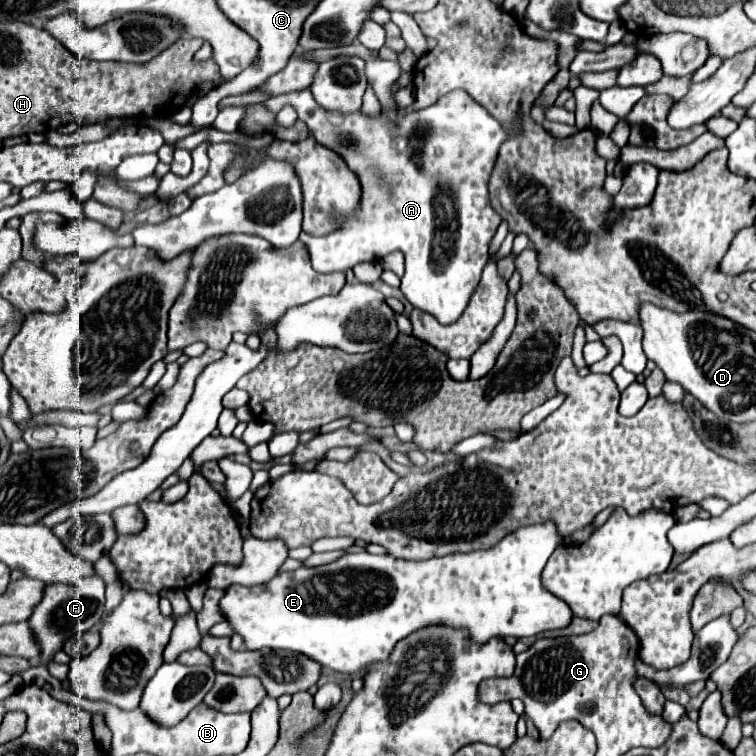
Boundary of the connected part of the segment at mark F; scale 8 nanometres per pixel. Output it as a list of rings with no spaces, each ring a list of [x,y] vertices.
[[[96,576],[90,580],[76,584],[50,584],[44,592],[42,602],[34,608],[30,616],[30,628],[36,634],[36,640],[42,644],[42,656],[40,662],[48,664],[50,658],[62,648],[62,644],[78,634],[78,632],[88,632],[92,626],[100,622],[100,616],[104,614],[104,582]]]

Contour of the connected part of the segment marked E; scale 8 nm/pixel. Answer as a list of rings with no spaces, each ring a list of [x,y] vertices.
[[[548,520],[510,532],[510,536],[504,536],[490,550],[466,554],[454,552],[450,556],[430,558],[424,562],[410,562],[394,556],[374,556],[368,552],[346,554],[338,562],[326,566],[298,568],[294,572],[276,574],[266,584],[250,588],[232,584],[226,588],[220,600],[220,608],[224,620],[236,634],[242,636],[246,650],[292,650],[306,654],[324,668],[332,668],[344,674],[354,674],[360,670],[368,672],[370,664],[390,656],[398,640],[432,624],[464,628],[468,630],[470,638],[480,644],[494,636],[522,638],[566,628],[572,622],[574,612],[564,600],[556,598],[540,584],[540,574],[560,542],[562,536],[558,536],[556,524]]]

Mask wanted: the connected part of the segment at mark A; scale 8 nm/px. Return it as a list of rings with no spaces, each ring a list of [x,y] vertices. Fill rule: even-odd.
[[[310,90],[272,96],[264,102],[264,106],[274,114],[278,114],[284,104],[294,106],[298,118],[306,122],[308,130],[320,144],[338,152],[346,160],[348,168],[356,172],[362,186],[360,210],[336,232],[328,236],[311,236],[301,231],[300,240],[310,252],[312,268],[318,272],[344,272],[360,262],[376,262],[382,256],[400,250],[406,256],[406,274],[402,276],[402,294],[406,300],[422,312],[432,314],[440,324],[454,324],[478,286],[482,268],[490,258],[490,240],[502,222],[502,218],[490,206],[486,180],[494,168],[500,146],[506,142],[512,130],[506,130],[464,90],[450,92],[434,106],[404,116],[396,126],[392,126],[384,116],[366,118],[362,112],[350,116],[326,112],[314,102]],[[412,138],[418,140],[418,148],[412,146]]]

